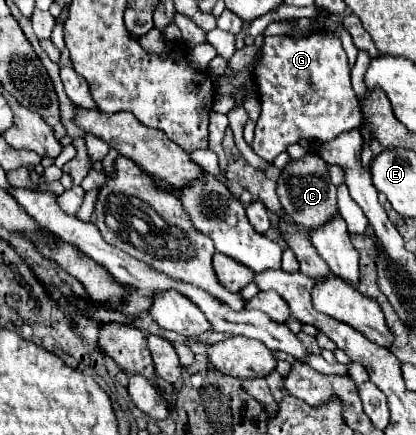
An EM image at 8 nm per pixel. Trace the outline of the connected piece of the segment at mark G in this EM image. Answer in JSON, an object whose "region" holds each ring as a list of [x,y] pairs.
{"region":[[[312,31],[310,37],[266,37],[264,45],[260,47],[260,57],[254,65],[254,85],[258,87],[258,99],[262,103],[262,113],[256,121],[254,129],[254,141],[252,151],[266,159],[274,161],[286,147],[298,143],[300,139],[316,141],[316,143],[328,143],[340,133],[352,131],[362,125],[362,107],[354,95],[354,89],[350,85],[350,69],[348,59],[342,49],[340,39],[332,31]]]}

